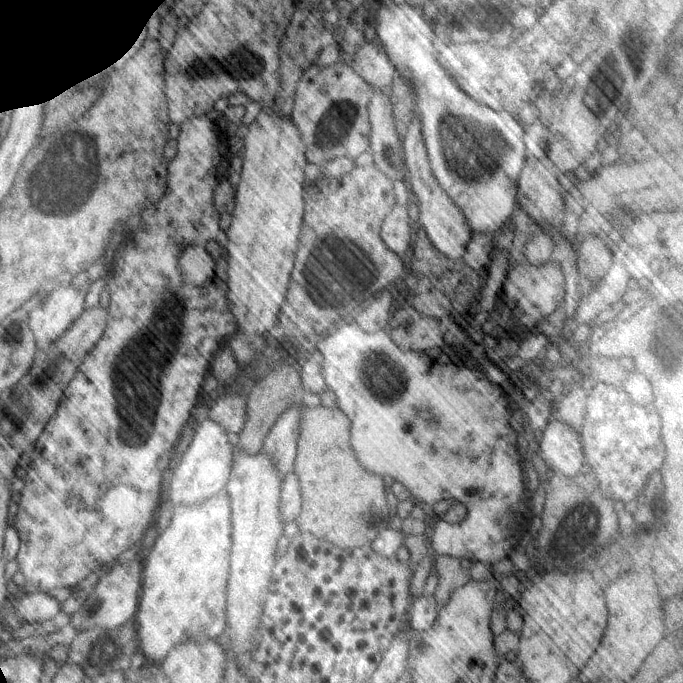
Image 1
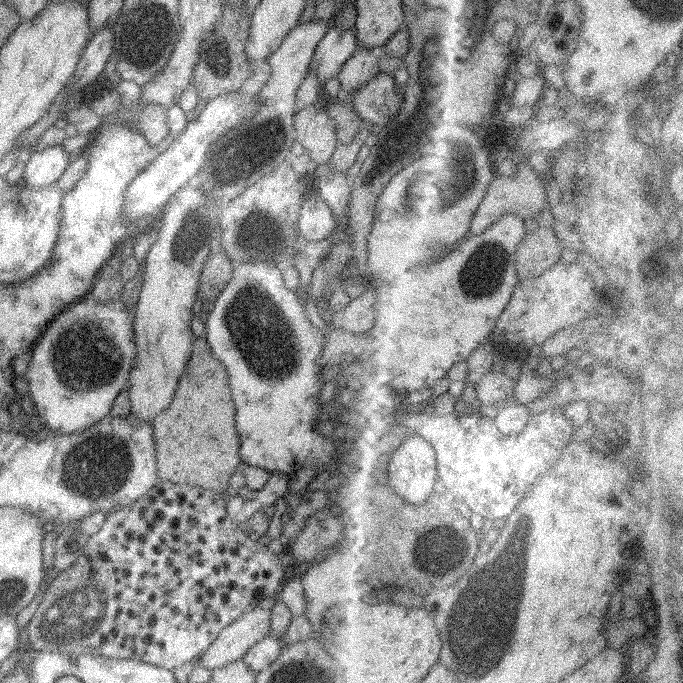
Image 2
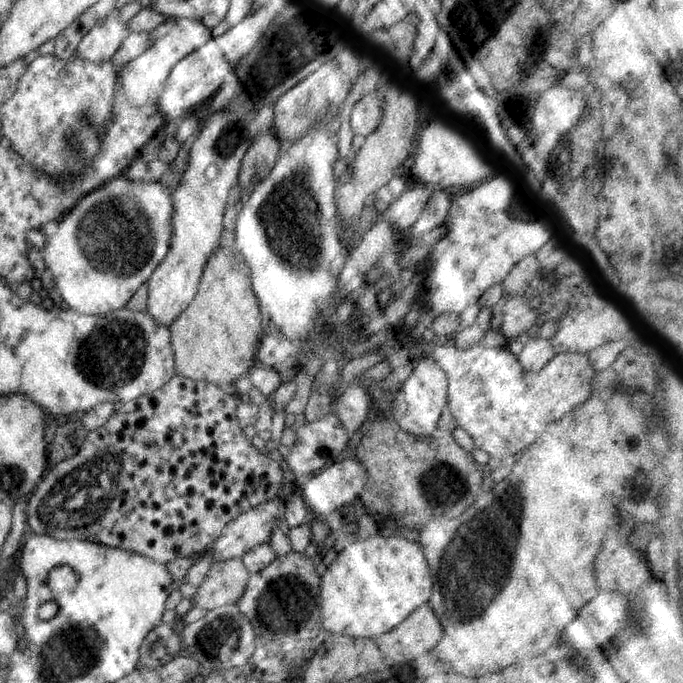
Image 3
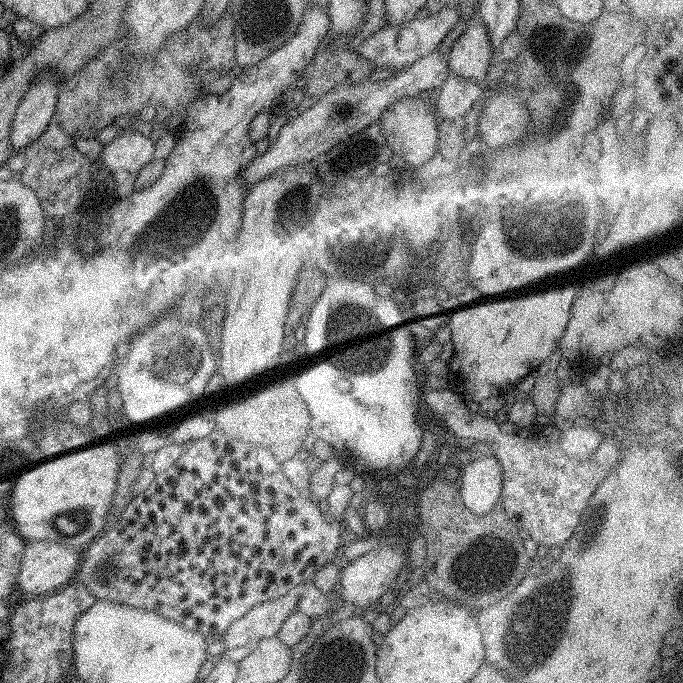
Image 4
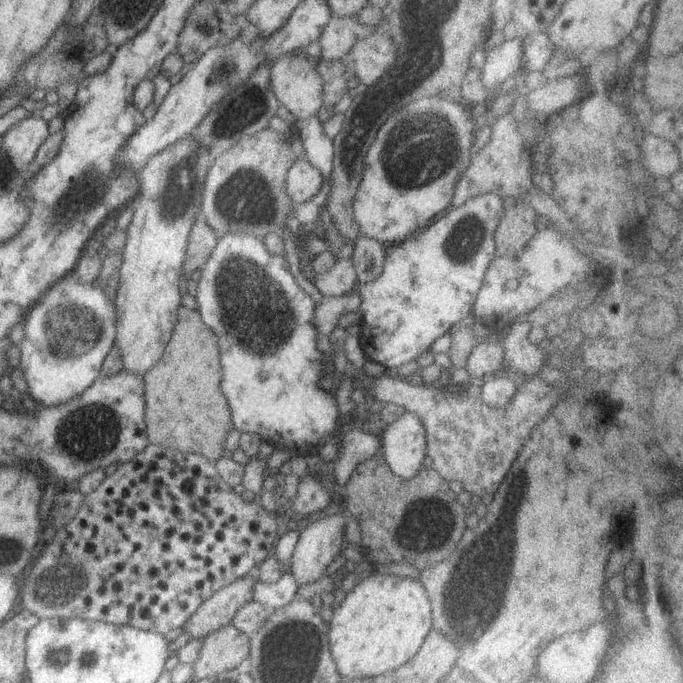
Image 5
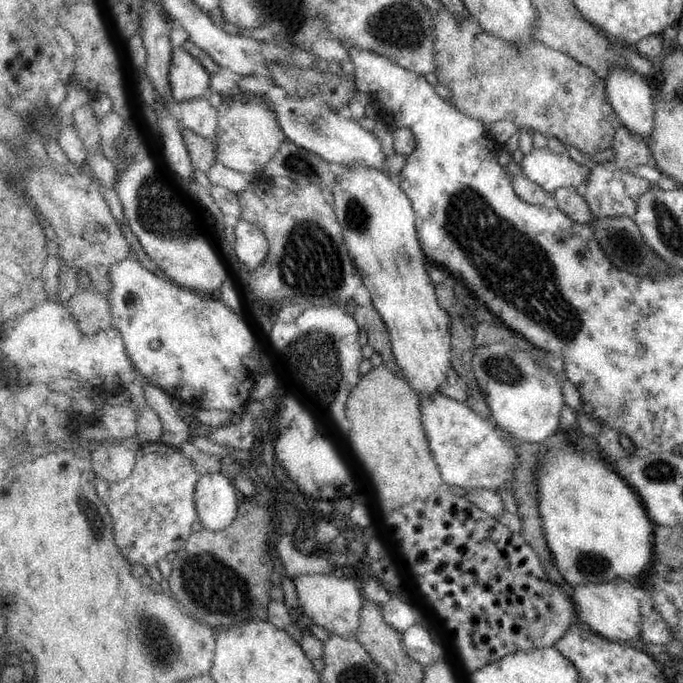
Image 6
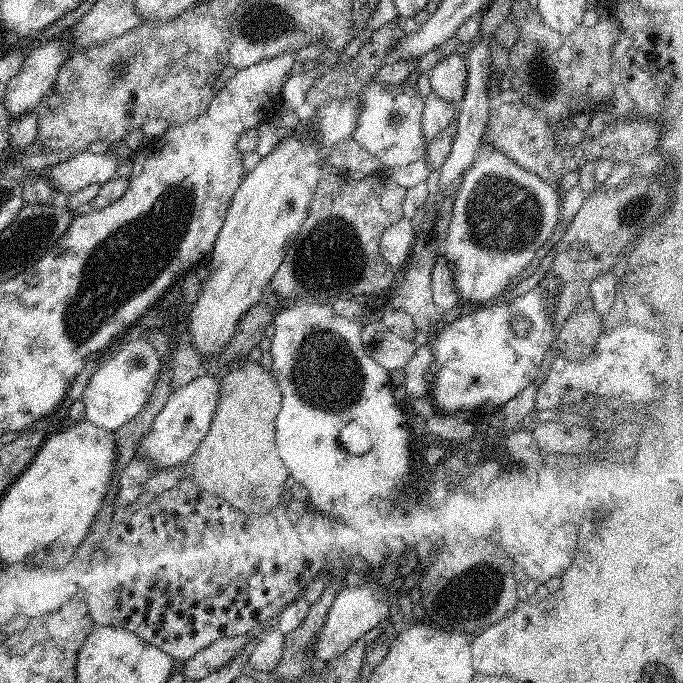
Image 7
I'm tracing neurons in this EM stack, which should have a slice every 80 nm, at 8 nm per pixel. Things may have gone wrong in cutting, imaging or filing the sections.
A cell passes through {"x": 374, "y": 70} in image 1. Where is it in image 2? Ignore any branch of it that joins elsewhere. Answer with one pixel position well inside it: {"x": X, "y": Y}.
{"x": 380, "y": 15}

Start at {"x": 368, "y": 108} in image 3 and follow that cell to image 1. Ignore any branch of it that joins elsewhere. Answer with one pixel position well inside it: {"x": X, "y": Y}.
{"x": 396, "y": 230}

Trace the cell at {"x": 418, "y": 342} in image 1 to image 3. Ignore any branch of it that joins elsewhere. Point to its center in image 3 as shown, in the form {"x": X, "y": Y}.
{"x": 405, "y": 210}

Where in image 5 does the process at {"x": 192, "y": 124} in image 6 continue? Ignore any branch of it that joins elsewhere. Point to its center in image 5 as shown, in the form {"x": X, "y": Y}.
{"x": 342, "y": 33}

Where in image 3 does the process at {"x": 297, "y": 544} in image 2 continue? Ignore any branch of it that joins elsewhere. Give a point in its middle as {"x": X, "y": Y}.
{"x": 319, "y": 443}

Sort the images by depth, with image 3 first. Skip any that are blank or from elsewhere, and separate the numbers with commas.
3, 2, 5, 4, 6, 7, 1

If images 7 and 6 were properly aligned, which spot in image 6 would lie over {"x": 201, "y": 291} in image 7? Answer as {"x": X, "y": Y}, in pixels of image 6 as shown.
{"x": 430, "y": 302}

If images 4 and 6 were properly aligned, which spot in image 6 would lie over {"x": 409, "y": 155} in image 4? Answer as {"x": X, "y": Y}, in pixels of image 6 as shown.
{"x": 253, "y": 166}

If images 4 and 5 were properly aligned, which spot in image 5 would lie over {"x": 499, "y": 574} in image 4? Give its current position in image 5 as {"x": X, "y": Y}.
{"x": 440, "y": 534}

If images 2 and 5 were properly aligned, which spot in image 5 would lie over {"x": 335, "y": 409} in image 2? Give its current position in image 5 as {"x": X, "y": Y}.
{"x": 319, "y": 370}

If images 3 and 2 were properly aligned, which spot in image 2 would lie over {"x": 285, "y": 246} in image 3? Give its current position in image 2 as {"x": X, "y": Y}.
{"x": 251, "y": 346}

